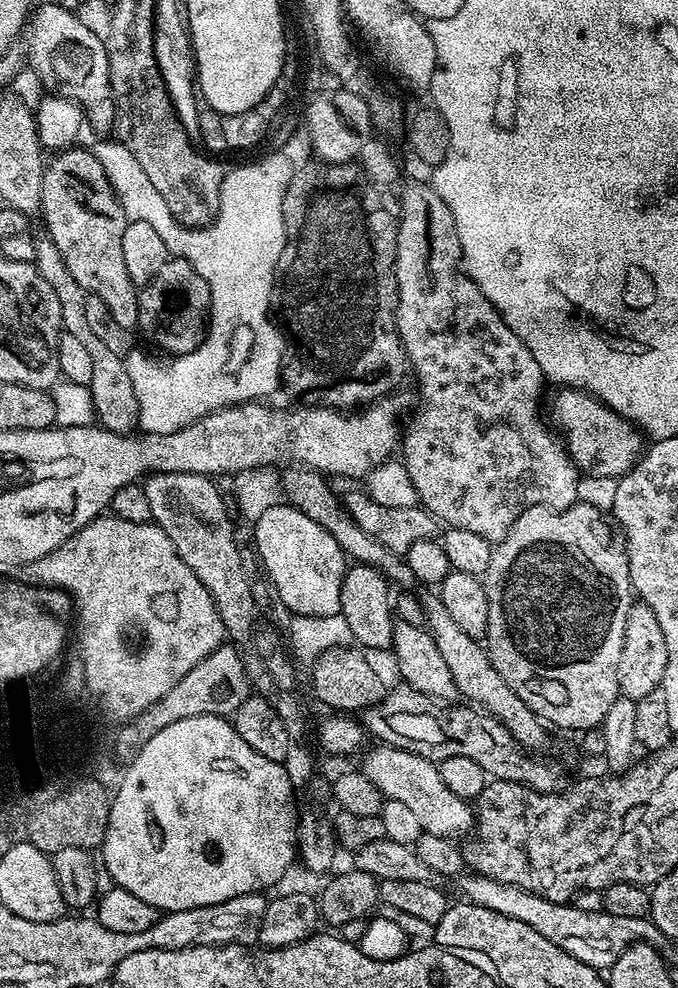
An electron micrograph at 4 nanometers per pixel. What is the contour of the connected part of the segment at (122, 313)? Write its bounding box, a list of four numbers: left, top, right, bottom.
[39,146,140,330]

